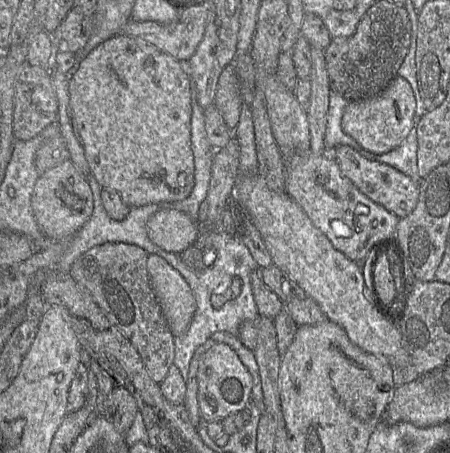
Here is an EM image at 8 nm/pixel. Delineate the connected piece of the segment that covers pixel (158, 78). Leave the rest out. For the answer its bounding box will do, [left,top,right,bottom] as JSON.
[69,32,194,207]

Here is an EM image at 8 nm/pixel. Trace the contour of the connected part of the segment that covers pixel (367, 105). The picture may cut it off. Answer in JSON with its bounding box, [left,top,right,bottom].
[342,78,416,154]

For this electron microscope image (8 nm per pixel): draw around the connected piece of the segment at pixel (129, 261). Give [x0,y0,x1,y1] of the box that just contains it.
[69,242,174,384]

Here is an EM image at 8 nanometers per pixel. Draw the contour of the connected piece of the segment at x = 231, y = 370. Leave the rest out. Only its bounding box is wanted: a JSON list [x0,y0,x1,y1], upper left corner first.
[197,342,253,422]

